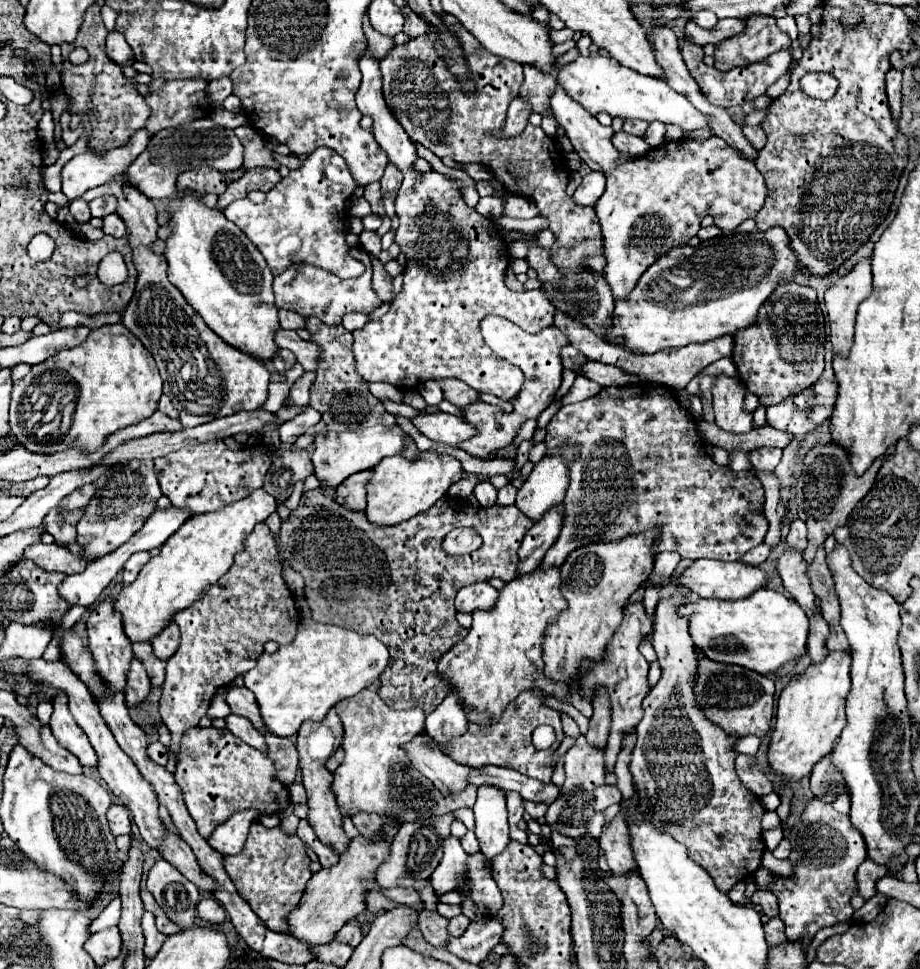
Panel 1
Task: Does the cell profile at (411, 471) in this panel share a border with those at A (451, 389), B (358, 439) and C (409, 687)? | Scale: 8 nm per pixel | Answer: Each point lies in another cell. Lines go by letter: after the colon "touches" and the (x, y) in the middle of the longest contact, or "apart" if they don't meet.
A: apart
B: touches (384, 458)
C: touches (401, 521)

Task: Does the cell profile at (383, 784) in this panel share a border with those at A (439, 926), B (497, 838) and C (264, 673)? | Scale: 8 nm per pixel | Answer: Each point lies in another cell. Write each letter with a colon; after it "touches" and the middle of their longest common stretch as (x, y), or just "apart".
A: apart
B: touches (476, 797)
C: touches (350, 696)

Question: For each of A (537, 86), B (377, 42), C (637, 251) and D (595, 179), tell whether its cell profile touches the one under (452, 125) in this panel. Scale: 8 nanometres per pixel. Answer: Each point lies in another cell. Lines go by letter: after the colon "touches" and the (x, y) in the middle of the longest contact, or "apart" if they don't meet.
A: touches (523, 79)
B: touches (388, 54)
C: touches (600, 229)
D: touches (580, 203)

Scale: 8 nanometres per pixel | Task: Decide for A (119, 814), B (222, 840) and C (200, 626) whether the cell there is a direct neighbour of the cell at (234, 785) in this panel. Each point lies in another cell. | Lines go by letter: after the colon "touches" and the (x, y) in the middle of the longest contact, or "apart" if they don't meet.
A: apart
B: touches (232, 814)
C: touches (181, 737)

